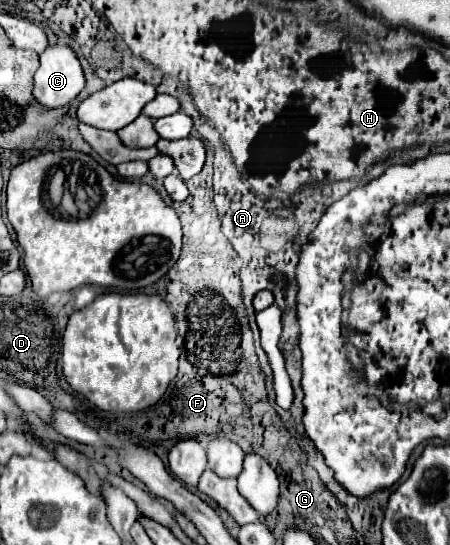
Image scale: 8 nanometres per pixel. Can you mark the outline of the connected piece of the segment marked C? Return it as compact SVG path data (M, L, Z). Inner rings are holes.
M64 44L48 46L40 54L40 68L34 76L34 98L44 108L60 108L78 96L84 82L76 54Z

